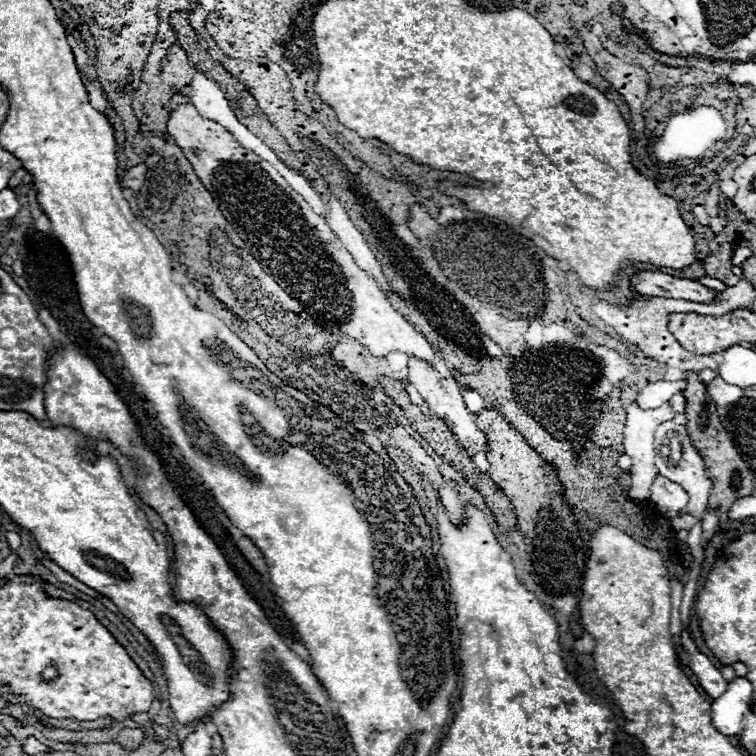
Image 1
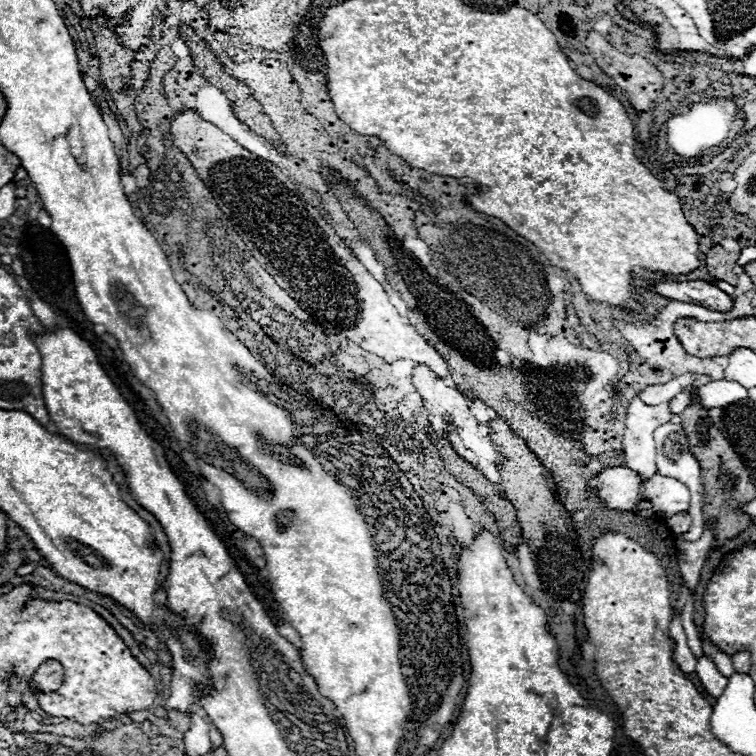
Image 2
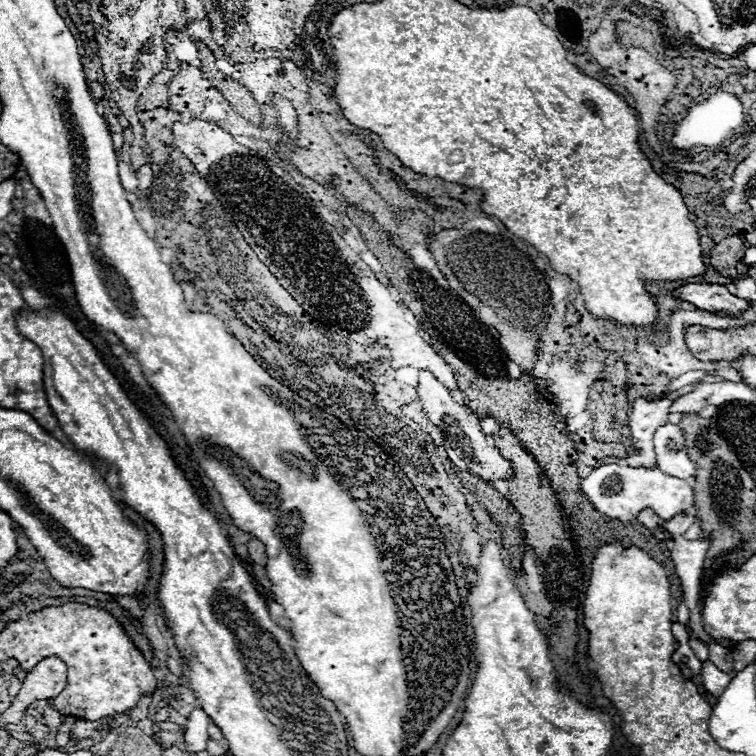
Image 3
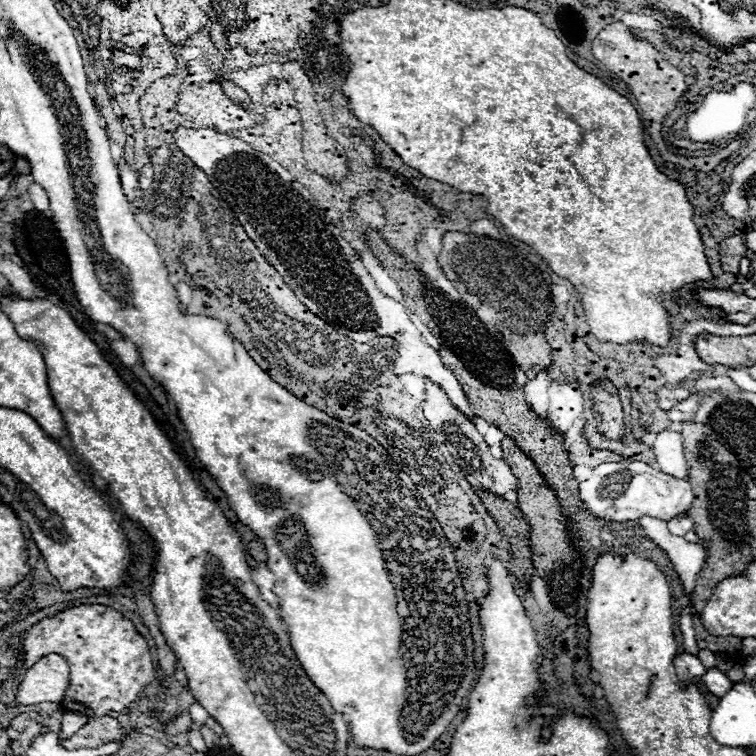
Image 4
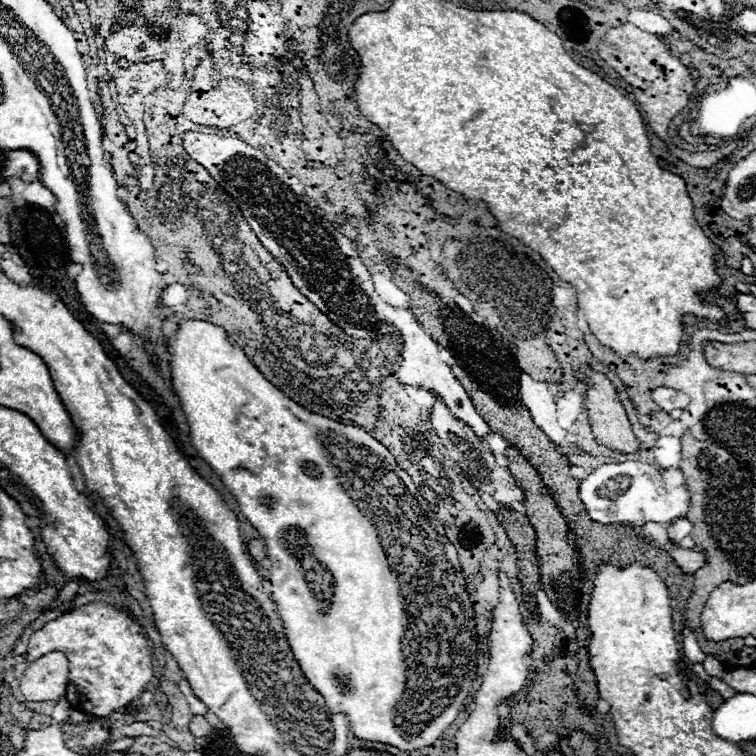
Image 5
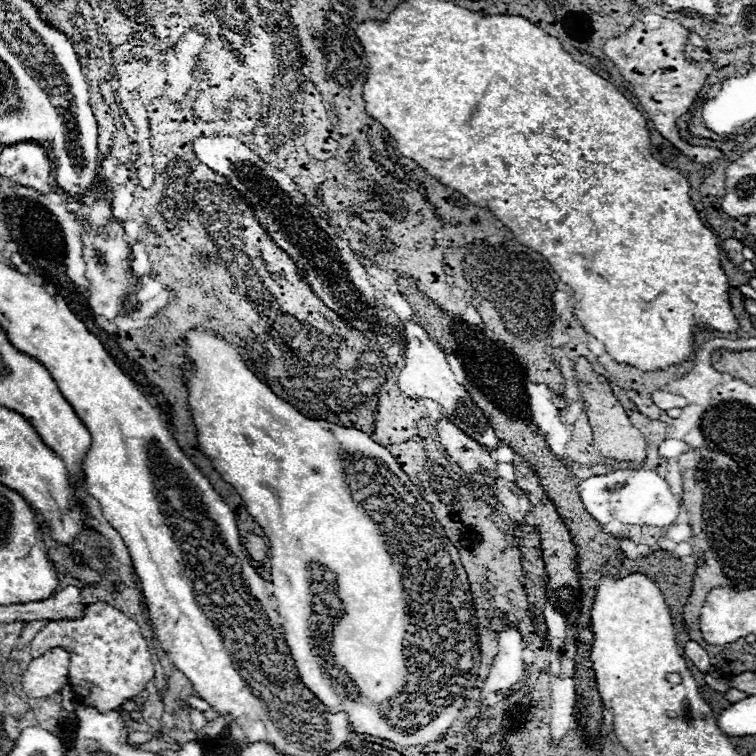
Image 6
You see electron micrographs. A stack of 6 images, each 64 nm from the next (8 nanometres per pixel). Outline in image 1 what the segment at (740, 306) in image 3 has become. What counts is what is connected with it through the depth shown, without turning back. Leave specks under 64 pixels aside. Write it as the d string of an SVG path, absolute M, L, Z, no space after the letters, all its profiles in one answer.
M640 272L632 278L632 286L638 294L644 294L644 296L670 296L670 298L694 300L702 304L712 302L718 296L716 290L706 288L696 280L674 278L662 272Z

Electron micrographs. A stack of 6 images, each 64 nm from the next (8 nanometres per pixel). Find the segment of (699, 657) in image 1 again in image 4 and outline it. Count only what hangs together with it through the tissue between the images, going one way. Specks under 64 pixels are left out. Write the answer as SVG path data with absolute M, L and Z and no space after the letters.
M716 668L708 670L708 672L702 676L702 680L704 680L706 688L708 688L714 696L718 696L718 698L722 698L722 696L732 688L732 682L730 682L720 670L716 670Z

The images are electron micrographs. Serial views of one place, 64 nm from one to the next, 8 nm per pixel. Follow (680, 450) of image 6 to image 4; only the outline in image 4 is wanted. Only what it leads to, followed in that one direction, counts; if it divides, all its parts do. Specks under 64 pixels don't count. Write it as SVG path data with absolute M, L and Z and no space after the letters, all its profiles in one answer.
M662 432L656 436L654 442L654 456L656 456L656 466L672 476L686 478L688 468L684 460L684 448L682 448L682 436L678 432Z

